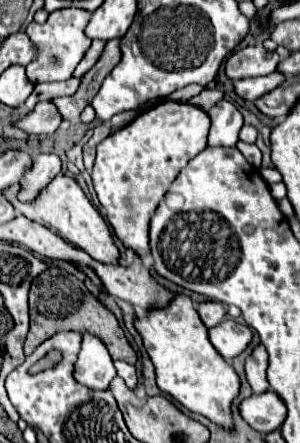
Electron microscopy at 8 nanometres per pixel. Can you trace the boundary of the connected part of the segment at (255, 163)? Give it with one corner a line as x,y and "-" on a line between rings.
238,141
238,145
236,145
236,147
240,149
240,153
246,157
246,161
248,161
252,167
260,167
262,153
260,153
260,149
258,149
256,145
248,145
248,143
242,143
242,141

